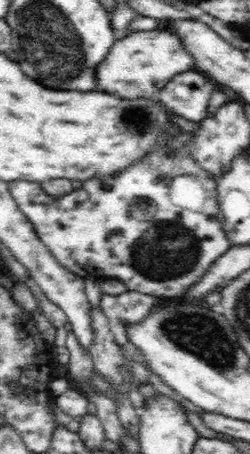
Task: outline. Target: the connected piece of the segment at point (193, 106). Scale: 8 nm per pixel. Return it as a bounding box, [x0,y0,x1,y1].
[155,70,216,123]

